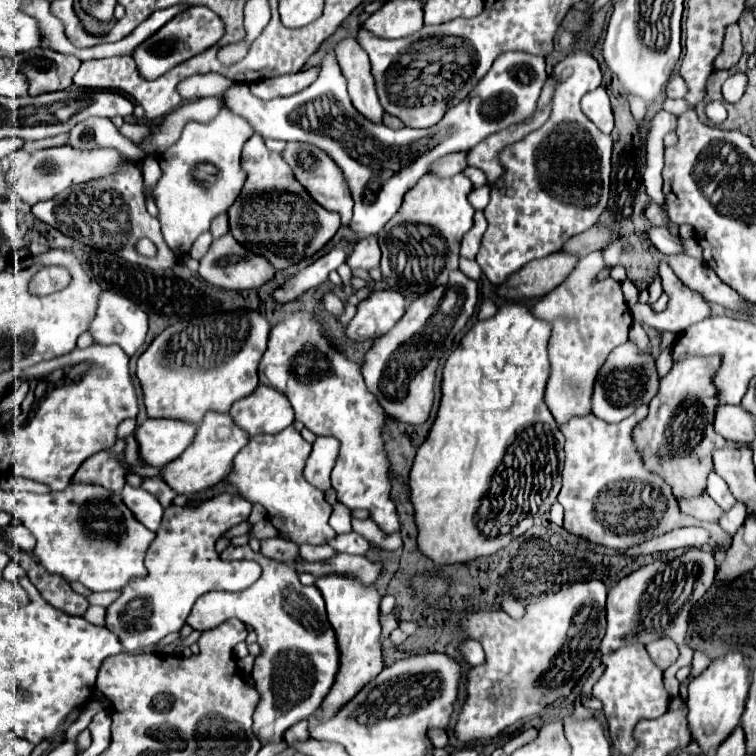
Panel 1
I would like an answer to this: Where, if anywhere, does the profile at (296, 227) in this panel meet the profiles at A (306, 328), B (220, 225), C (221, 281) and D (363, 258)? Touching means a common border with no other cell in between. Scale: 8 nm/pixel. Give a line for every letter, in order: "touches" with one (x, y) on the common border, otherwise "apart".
A: apart
B: touches (228, 222)
C: touches (253, 251)
D: apart

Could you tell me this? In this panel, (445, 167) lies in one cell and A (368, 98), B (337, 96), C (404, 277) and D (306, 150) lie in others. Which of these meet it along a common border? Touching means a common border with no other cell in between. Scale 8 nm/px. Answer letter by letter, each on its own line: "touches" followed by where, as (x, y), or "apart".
A: apart
B: touches (442, 157)
C: touches (444, 177)
D: apart

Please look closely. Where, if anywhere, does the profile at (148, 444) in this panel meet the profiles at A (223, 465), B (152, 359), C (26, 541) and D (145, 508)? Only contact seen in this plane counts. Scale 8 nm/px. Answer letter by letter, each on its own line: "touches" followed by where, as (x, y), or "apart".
A: touches (182, 451)
B: touches (173, 418)
C: apart
D: apart

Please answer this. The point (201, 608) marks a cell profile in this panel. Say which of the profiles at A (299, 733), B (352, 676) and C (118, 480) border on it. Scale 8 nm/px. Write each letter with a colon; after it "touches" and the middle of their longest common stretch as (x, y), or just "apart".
A: touches (292, 726)
B: touches (336, 645)
C: apart

